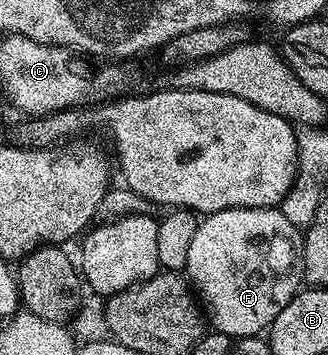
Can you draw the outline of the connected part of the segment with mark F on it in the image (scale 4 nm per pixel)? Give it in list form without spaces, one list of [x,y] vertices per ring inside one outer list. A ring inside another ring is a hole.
[[[232,208],[208,213],[197,225],[184,266],[208,323],[216,331],[234,338],[262,335],[279,310],[283,310],[283,306],[287,306],[302,287],[303,276],[299,271],[302,247],[302,233],[287,222],[277,208]]]

